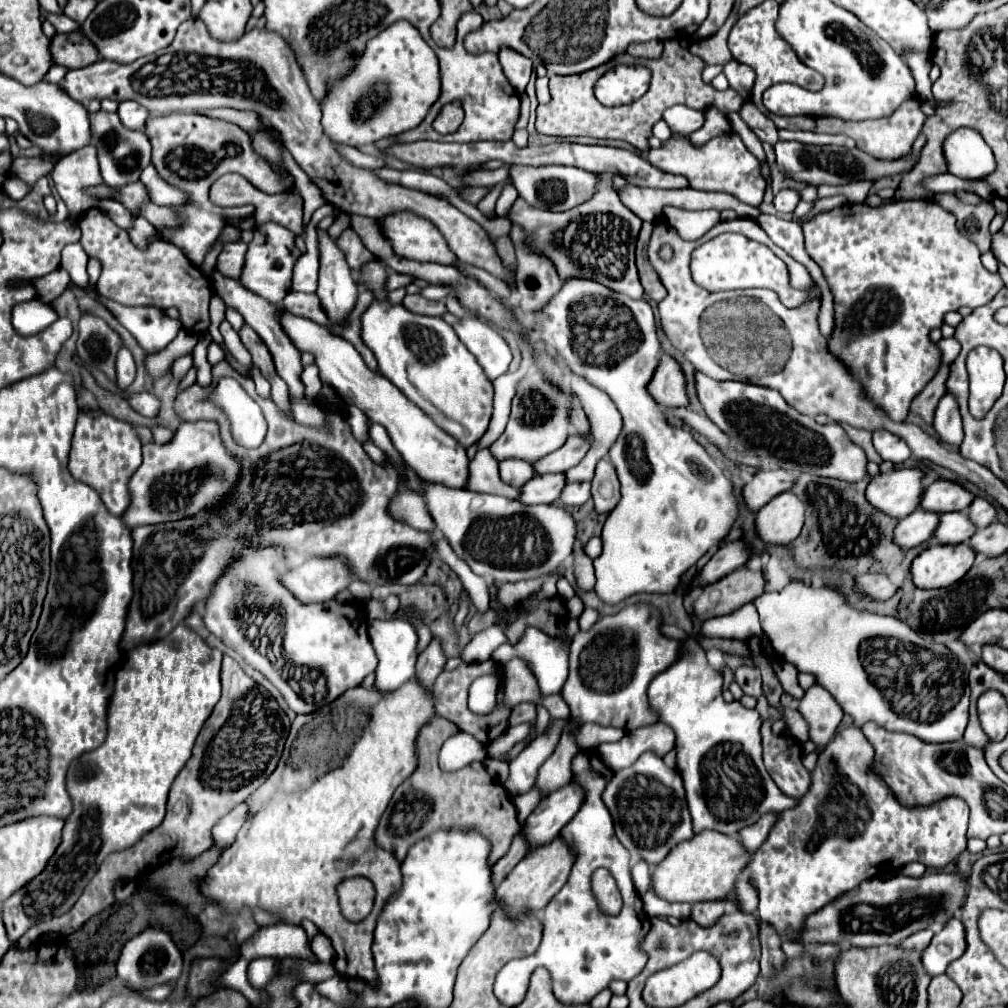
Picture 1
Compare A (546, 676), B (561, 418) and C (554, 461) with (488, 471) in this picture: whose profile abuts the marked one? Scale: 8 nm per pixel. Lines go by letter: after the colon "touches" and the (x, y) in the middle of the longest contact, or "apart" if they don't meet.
A: apart
B: touches (492, 454)
C: apart

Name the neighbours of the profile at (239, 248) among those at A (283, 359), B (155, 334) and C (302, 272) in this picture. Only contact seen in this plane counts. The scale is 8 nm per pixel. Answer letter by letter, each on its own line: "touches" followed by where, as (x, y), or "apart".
A: touches (224, 274)
B: apart
C: apart

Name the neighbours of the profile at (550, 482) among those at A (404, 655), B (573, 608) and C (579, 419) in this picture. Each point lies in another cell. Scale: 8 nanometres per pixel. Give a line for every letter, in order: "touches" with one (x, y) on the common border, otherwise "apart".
A: apart
B: apart
C: apart

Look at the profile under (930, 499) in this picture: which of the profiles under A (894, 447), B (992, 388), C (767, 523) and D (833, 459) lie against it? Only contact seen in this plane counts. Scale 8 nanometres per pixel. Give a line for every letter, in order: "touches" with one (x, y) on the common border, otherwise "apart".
A: apart
B: apart
C: apart
D: apart

